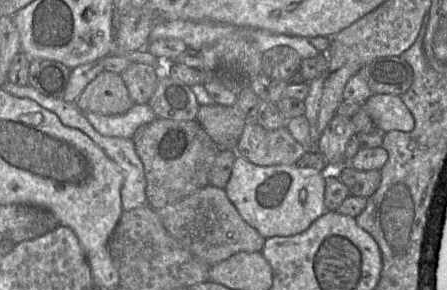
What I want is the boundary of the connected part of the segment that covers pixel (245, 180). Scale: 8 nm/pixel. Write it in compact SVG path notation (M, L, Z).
M237 154L224 190L244 221L264 238L299 234L329 211L324 203L325 177L316 169L295 164L258 166Z

